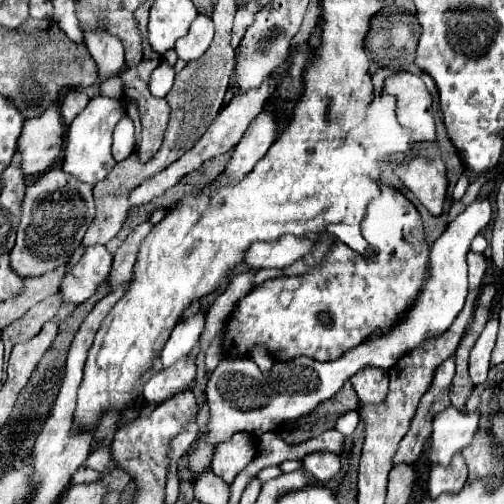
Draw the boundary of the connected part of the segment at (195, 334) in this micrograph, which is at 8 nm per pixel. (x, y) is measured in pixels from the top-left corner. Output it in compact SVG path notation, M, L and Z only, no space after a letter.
M197 311L195 315L179 321L161 351L163 367L169 367L175 361L179 361L181 357L189 355L197 347L199 337L203 333L203 327L205 327L205 313L203 311Z

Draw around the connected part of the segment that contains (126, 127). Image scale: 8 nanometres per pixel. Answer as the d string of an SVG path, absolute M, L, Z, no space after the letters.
M125 115L123 121L117 123L115 133L113 133L113 159L125 161L131 153L135 151L135 131L133 131L133 121Z

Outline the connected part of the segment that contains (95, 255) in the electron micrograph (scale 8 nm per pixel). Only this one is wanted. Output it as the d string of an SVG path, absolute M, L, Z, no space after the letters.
M103 245L87 247L77 265L65 271L65 277L61 281L63 303L81 305L83 301L87 301L97 291L97 287L107 279L111 263L113 257Z

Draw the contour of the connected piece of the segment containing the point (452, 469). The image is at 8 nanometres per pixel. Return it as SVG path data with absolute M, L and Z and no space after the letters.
M457 453L447 467L433 465L429 477L429 497L439 497L443 493L457 493L467 481L467 465L461 453Z

